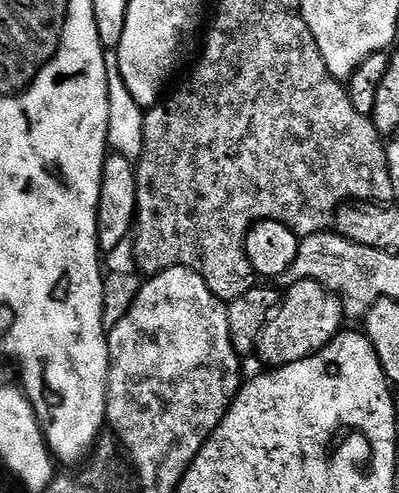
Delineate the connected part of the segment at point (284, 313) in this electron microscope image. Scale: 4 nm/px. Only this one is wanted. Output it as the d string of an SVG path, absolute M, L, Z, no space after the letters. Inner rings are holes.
M294 281L290 290L285 290L282 304L278 306L267 325L259 335L256 348L257 356L262 356L263 366L277 367L280 365L291 365L300 359L310 357L314 353L319 353L333 337L337 337L343 328L344 310L342 298L338 294L331 292L319 281Z

